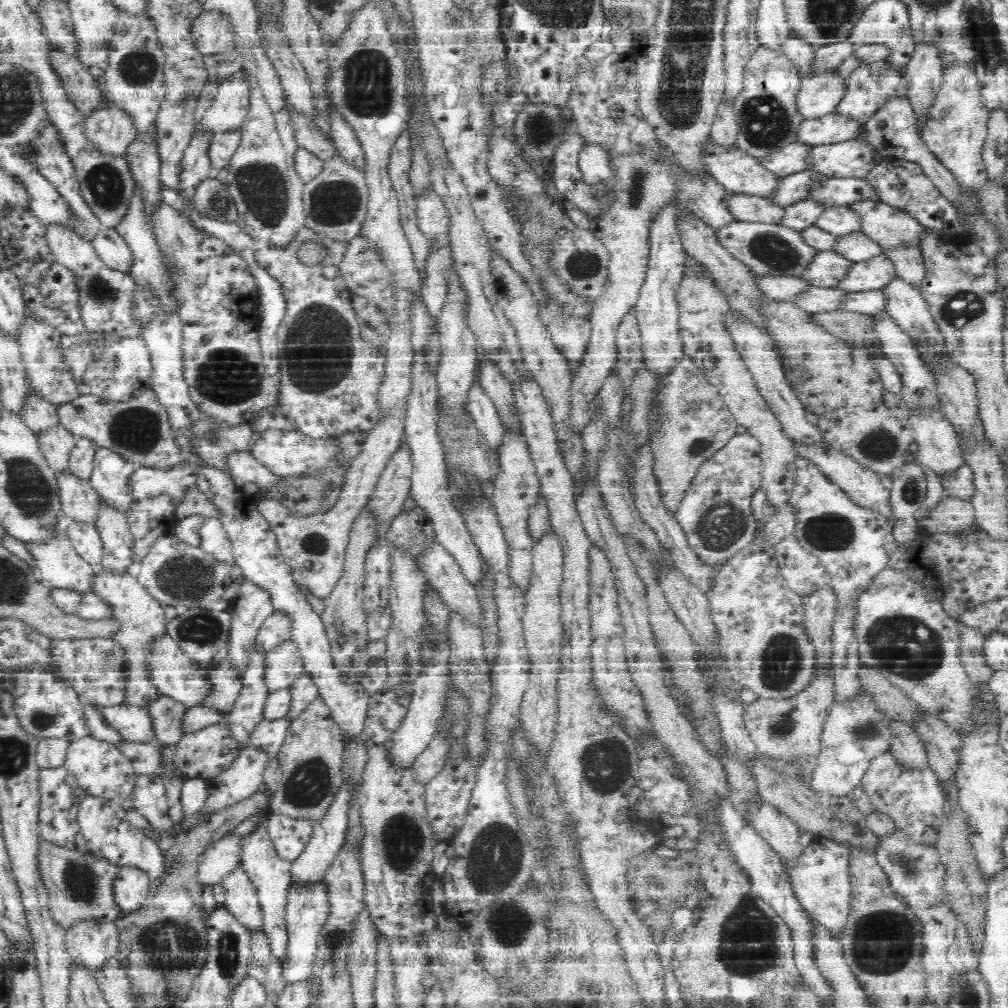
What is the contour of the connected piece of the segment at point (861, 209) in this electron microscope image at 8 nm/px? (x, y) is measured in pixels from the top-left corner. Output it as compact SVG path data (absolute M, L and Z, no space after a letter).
M864 201L852 204L864 219L861 232L875 240L886 251L900 247L923 247L923 240L934 231L916 221L912 214L884 202Z

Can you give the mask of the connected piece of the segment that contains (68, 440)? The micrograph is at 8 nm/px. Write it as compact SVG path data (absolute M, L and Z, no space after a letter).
M59 420L57 424L50 425L36 434L39 449L47 463L54 470L68 469L68 458L78 441L76 435L70 433Z

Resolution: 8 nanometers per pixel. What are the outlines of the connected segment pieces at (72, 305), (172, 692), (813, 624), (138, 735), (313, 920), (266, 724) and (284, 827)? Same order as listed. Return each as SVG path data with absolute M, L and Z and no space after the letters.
M54 263L47 272L48 278L44 280L44 284L36 288L23 286L25 306L28 311L31 309L31 312L39 313L39 316L53 324L63 335L76 334L85 328L80 310L80 277L71 268L60 263Z
M168 632L150 637L148 645L148 652L142 654L142 664L145 665L144 670L148 671L148 678L158 693L170 696L187 707L196 706L207 696L209 685L204 682L204 668L192 662Z
M830 583L816 588L806 596L806 626L808 635L816 646L816 655L820 657L817 666L831 661L832 624L837 602L835 590Z
M92 702L96 714L104 723L118 732L123 740L154 741L150 717L145 707L125 702L114 705L100 705Z
M320 884L320 887L291 888L287 902L285 916L287 944L284 948L285 955L280 958L280 962L284 984L291 985L306 981L312 975L312 963L315 959L320 931L329 913L329 902L324 884Z
M284 718L280 720L262 719L251 734L250 746L265 752L269 759L275 759L288 729L288 721Z
M267 814L266 823L278 857L289 863L300 856L314 827L308 822L272 814Z

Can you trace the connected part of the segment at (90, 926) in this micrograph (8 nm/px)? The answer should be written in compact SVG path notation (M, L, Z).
M81 917L68 924L65 939L71 958L95 972L106 958L117 954L118 927L115 922L99 917Z

